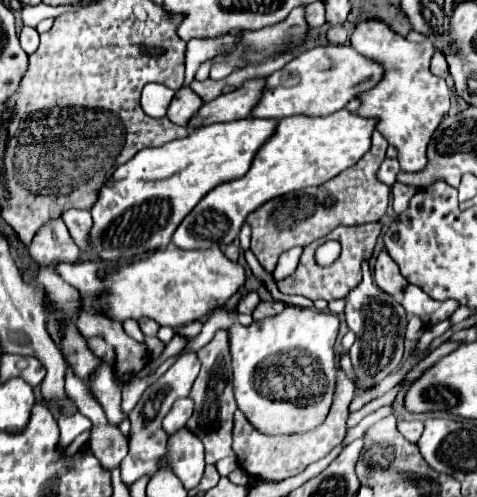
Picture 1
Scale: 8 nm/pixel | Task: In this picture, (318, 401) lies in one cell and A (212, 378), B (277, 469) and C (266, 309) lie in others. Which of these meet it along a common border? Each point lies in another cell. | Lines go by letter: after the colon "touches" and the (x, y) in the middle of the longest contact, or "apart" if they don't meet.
A: touches (232, 369)
B: touches (296, 433)
C: touches (271, 317)

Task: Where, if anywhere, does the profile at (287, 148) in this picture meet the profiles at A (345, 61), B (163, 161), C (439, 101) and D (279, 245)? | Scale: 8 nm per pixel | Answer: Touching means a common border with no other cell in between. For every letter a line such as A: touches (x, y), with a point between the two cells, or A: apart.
A: touches (311, 115)
B: touches (226, 182)
C: touches (369, 116)
D: touches (315, 185)

